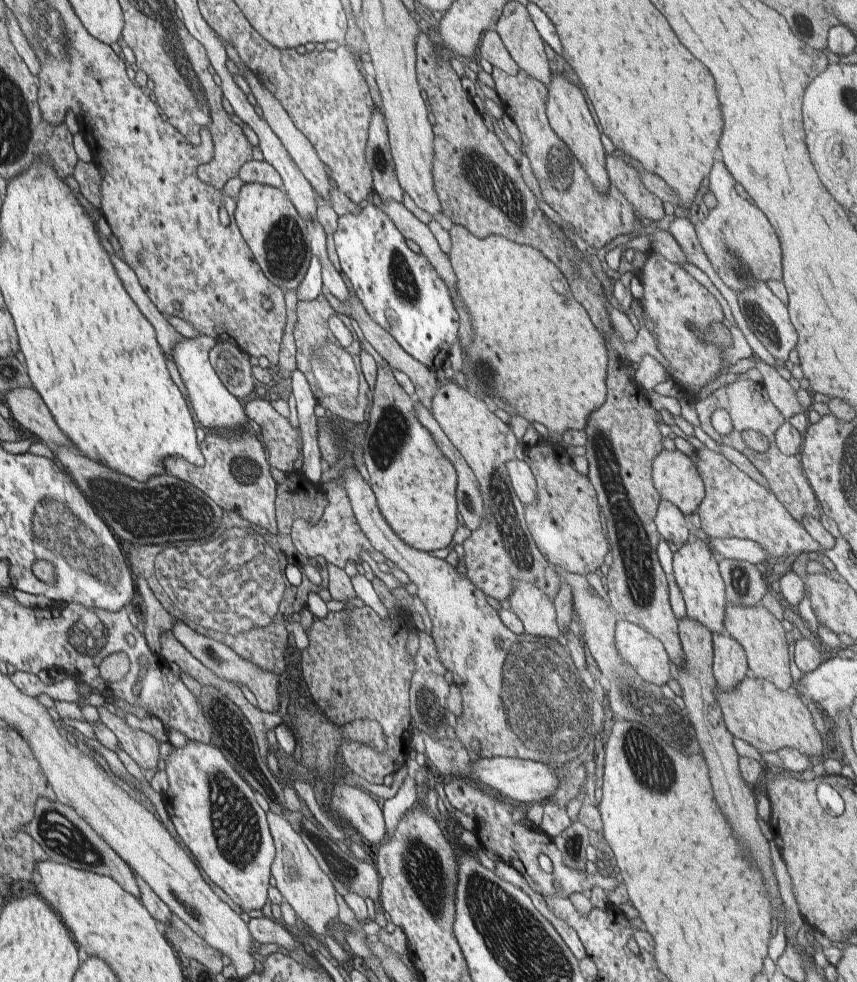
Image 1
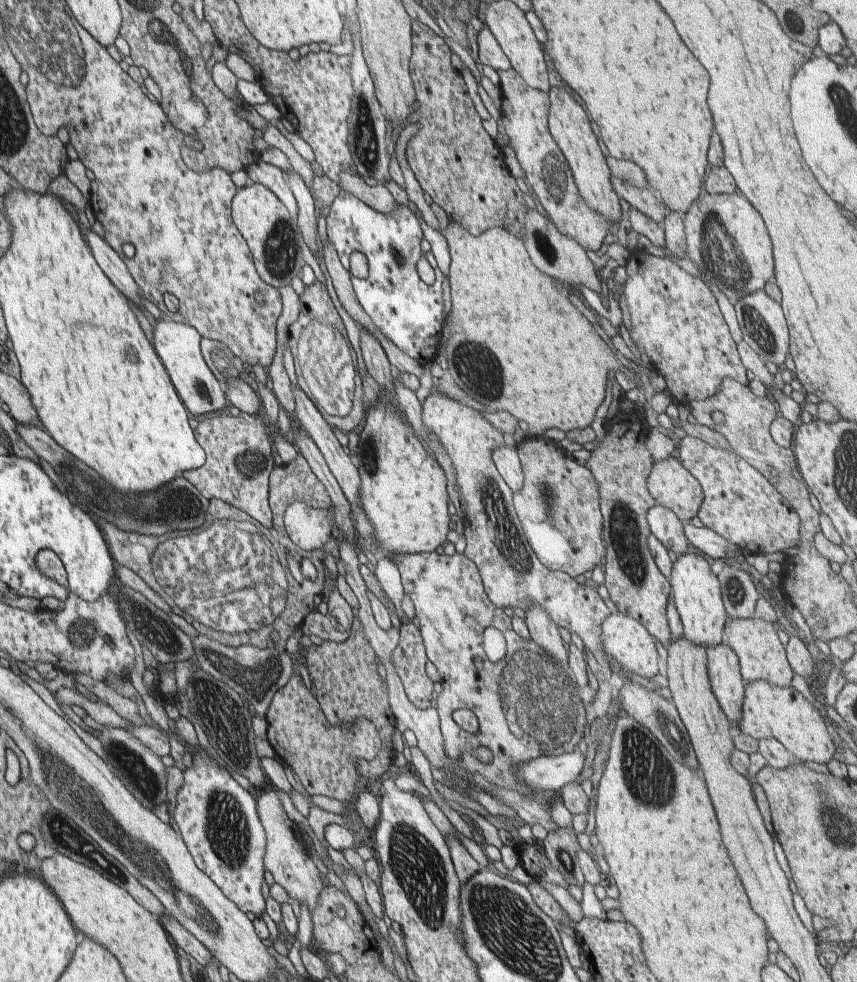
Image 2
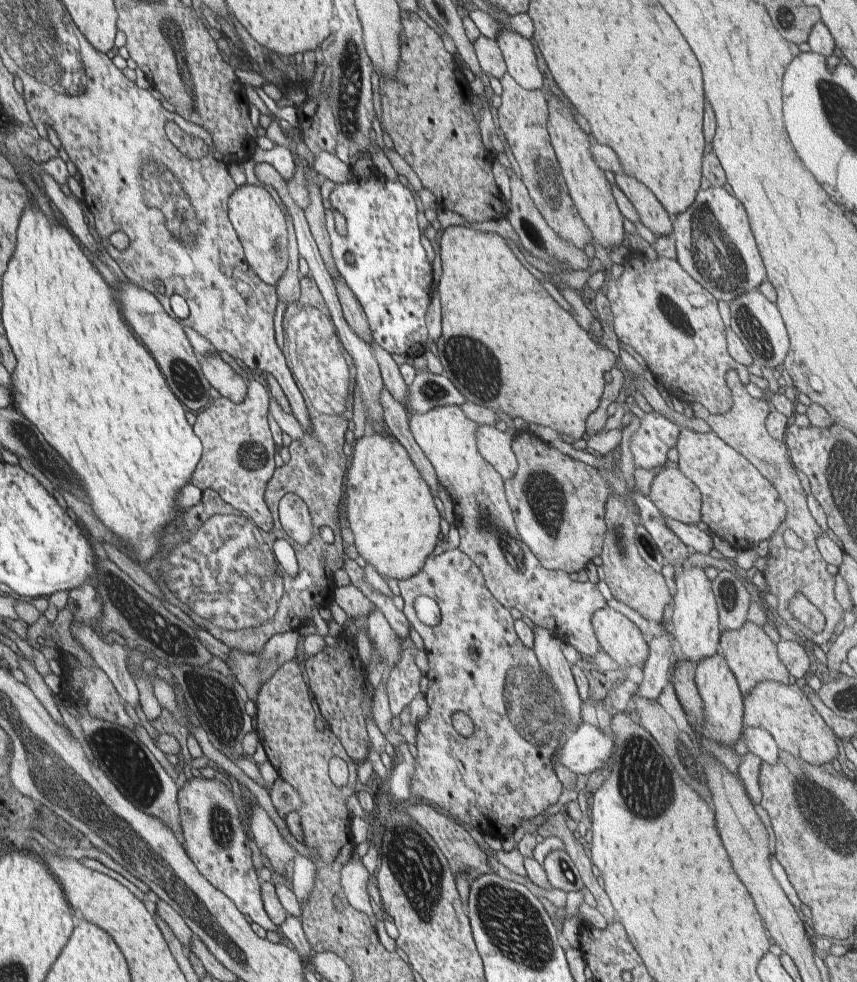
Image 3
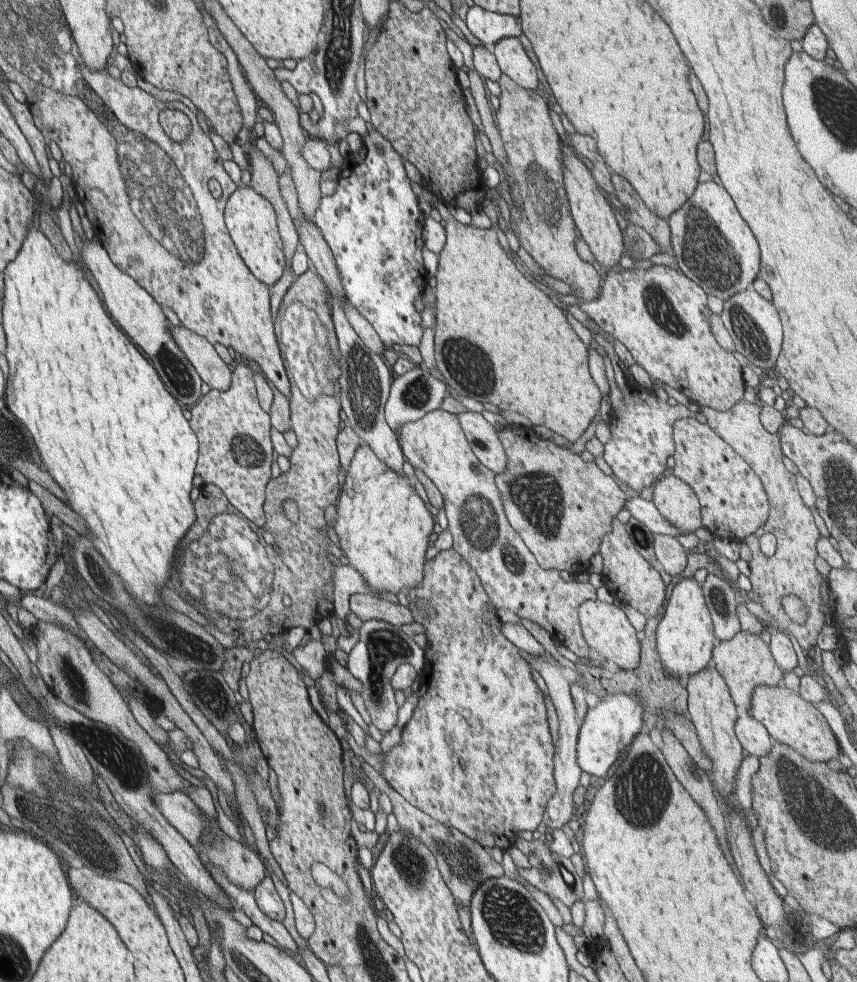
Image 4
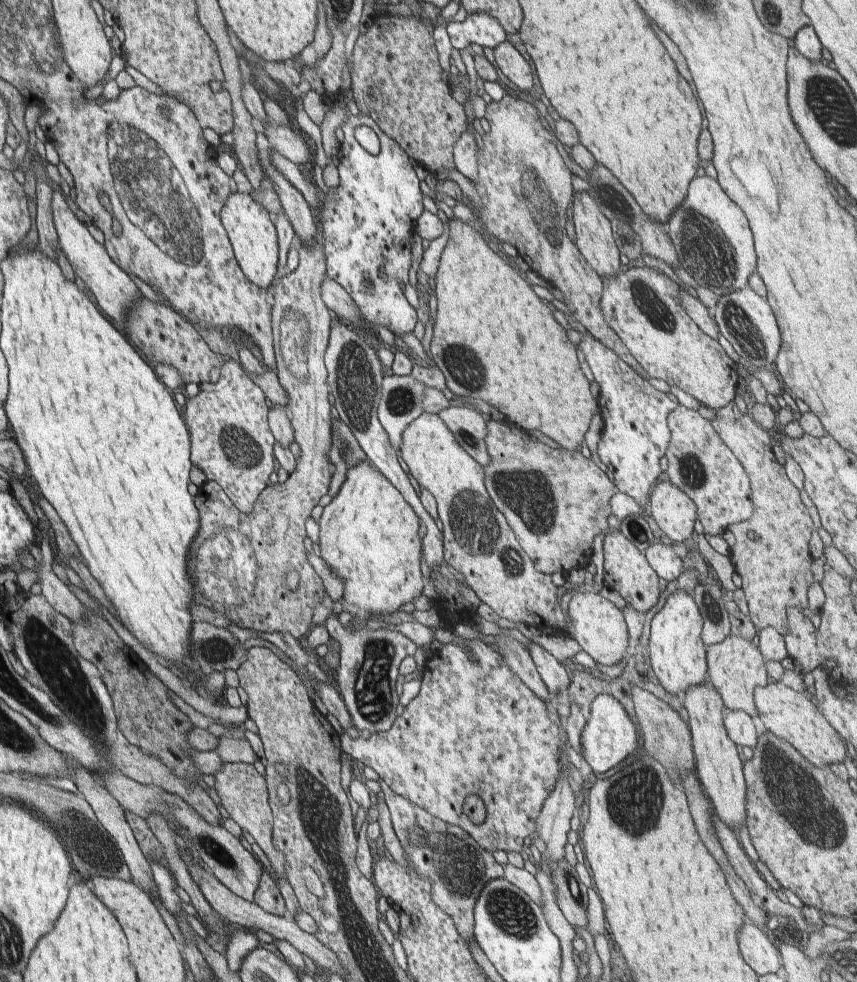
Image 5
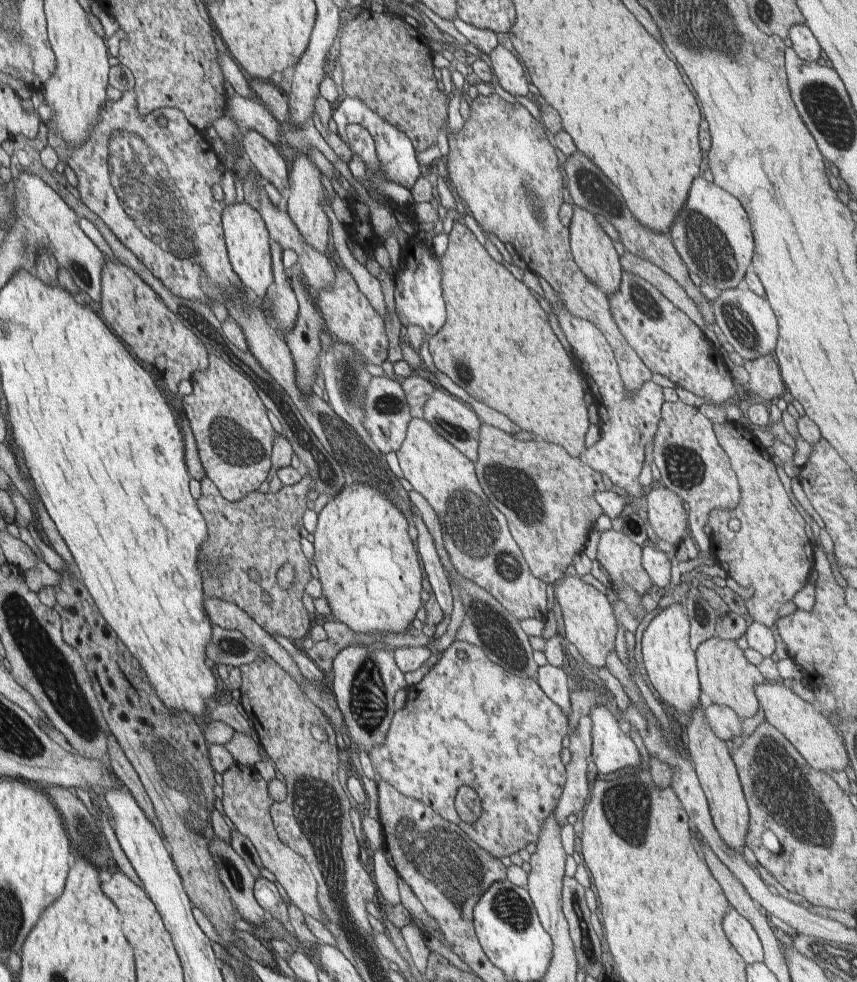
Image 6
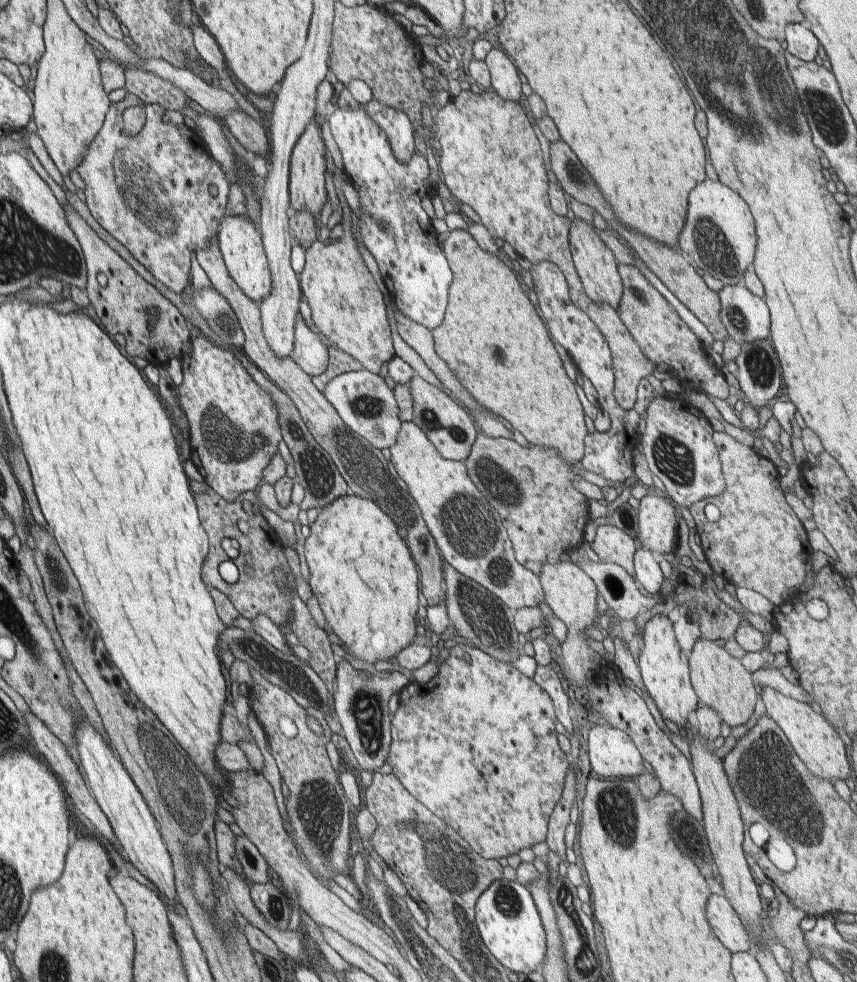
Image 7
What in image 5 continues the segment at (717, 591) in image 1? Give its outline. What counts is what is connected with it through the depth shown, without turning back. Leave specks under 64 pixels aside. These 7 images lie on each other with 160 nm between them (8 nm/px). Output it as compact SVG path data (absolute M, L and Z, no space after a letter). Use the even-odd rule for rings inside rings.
M674 591L651 620L649 632L649 659L661 685L670 693L678 694L692 685L699 685L707 678L707 647L701 637L703 618L691 592Z

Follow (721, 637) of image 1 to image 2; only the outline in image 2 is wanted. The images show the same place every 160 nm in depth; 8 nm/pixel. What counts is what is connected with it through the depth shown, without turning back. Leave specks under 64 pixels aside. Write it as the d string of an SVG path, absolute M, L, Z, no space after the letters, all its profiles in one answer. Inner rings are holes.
M728 643L710 645L707 649L707 671L712 690L721 710L732 725L739 724L745 683L741 675L739 658Z

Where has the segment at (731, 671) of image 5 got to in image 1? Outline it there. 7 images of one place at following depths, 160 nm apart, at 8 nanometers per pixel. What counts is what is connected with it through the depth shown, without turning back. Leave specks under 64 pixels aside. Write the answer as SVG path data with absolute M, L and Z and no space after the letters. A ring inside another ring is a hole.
M727 601L725 606L724 632L744 647L749 674L771 682L780 690L788 691L794 684L790 676L790 646L780 621L762 604L744 606Z

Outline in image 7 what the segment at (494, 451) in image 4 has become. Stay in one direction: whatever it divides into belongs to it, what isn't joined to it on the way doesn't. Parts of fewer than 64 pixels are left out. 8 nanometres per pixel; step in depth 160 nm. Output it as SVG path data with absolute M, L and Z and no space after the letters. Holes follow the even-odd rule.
M414 374L408 386L410 396L412 396L413 418L411 421L426 434L431 444L434 444L434 448L440 452L442 458L465 462L478 434L470 413L446 390L436 388L417 374Z

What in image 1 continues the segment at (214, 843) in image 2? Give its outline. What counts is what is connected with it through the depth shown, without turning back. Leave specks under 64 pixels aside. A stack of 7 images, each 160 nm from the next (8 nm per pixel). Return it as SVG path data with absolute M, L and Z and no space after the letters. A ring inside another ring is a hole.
M188 739L182 747L173 746L165 762L169 782L169 787L163 794L165 807L182 844L193 852L200 868L204 869L216 886L220 886L230 896L234 904L238 904L244 912L261 910L268 900L267 890L270 888L271 866L276 849L267 813L258 805L255 790L212 742Z

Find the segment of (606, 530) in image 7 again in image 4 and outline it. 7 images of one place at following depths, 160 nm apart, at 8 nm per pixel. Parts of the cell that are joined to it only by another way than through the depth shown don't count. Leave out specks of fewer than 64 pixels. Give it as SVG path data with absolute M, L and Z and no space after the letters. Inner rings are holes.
M618 518L612 522L612 533L604 536L599 553L604 558L604 570L602 570L603 584L607 587L615 602L628 604L647 619L661 616L665 607L668 587L664 585L658 570L654 569L638 552L630 535L628 527Z

